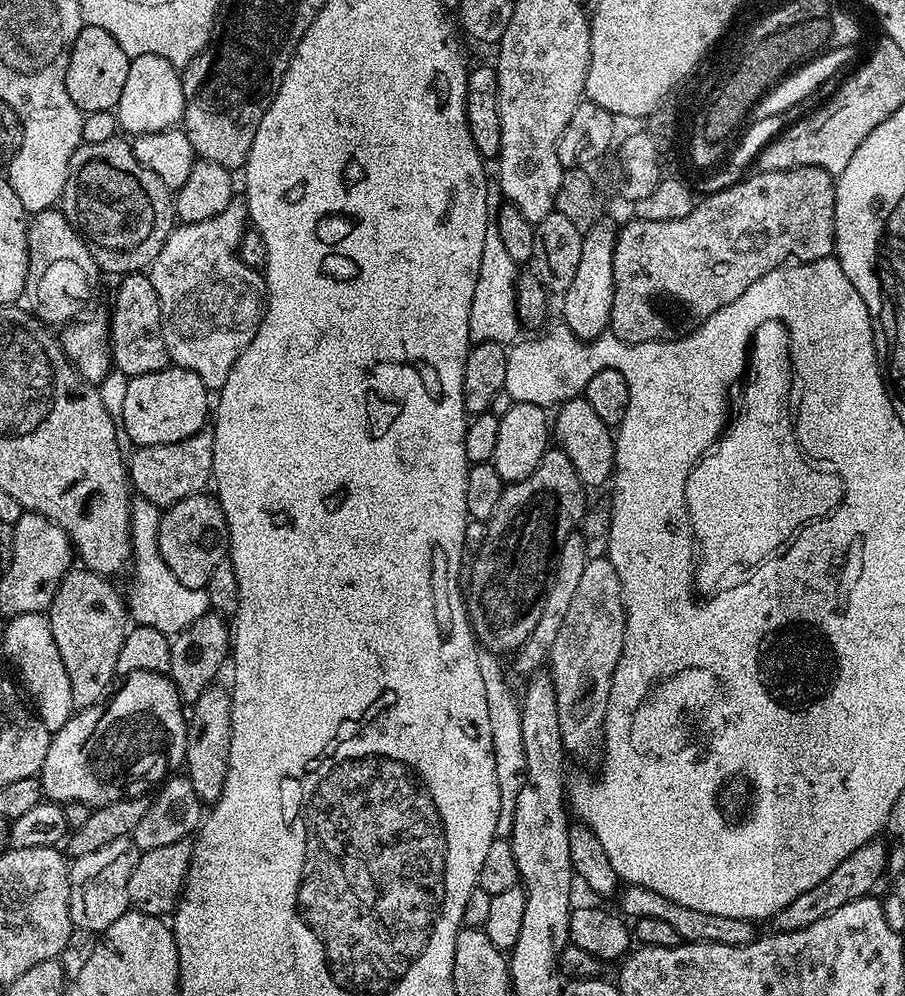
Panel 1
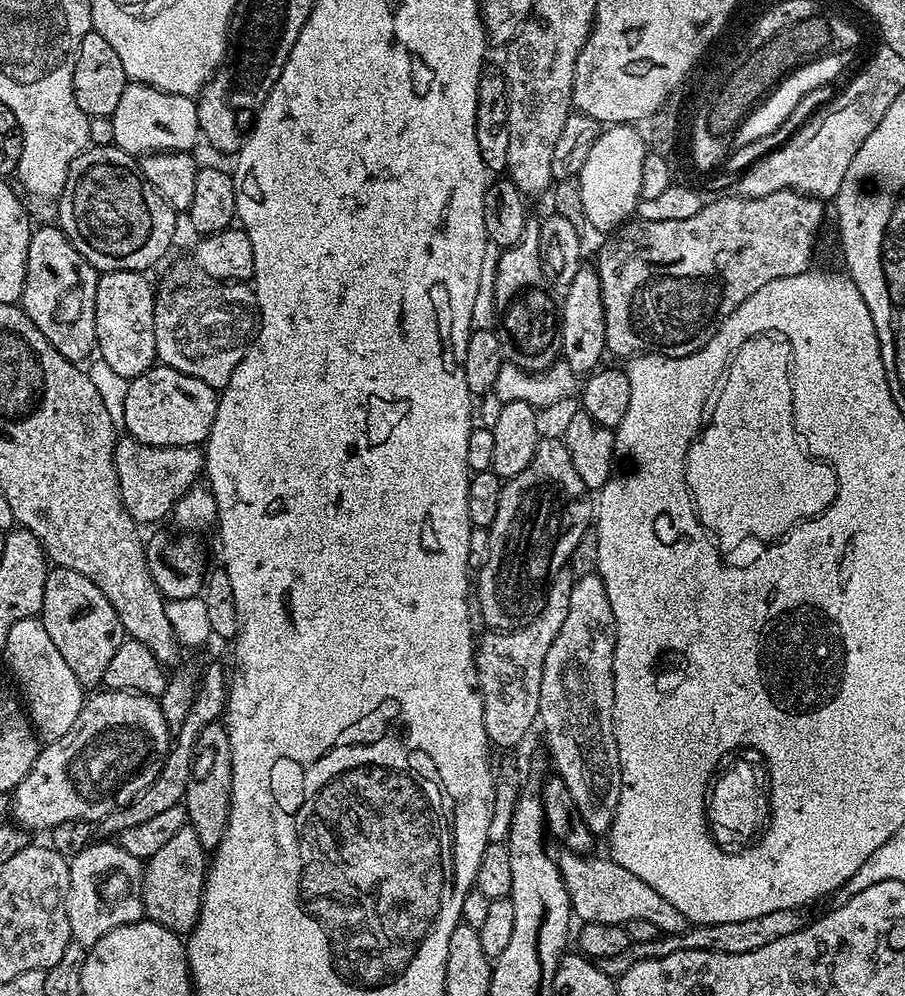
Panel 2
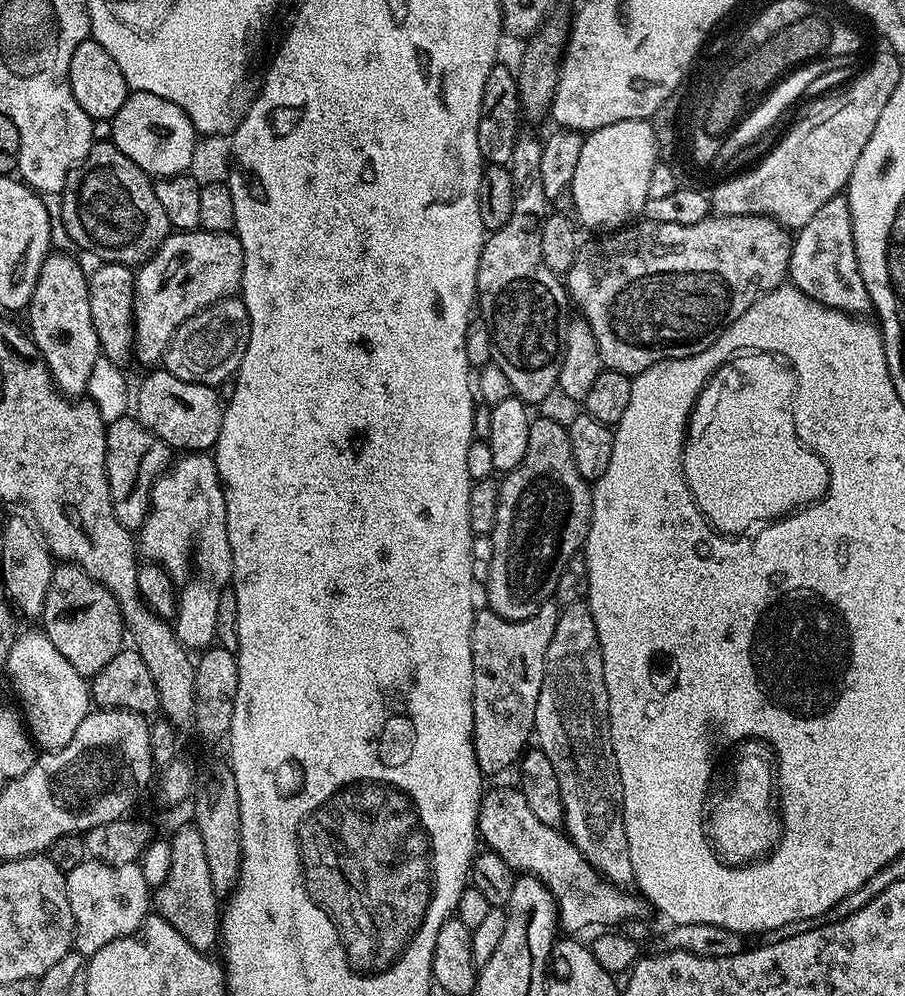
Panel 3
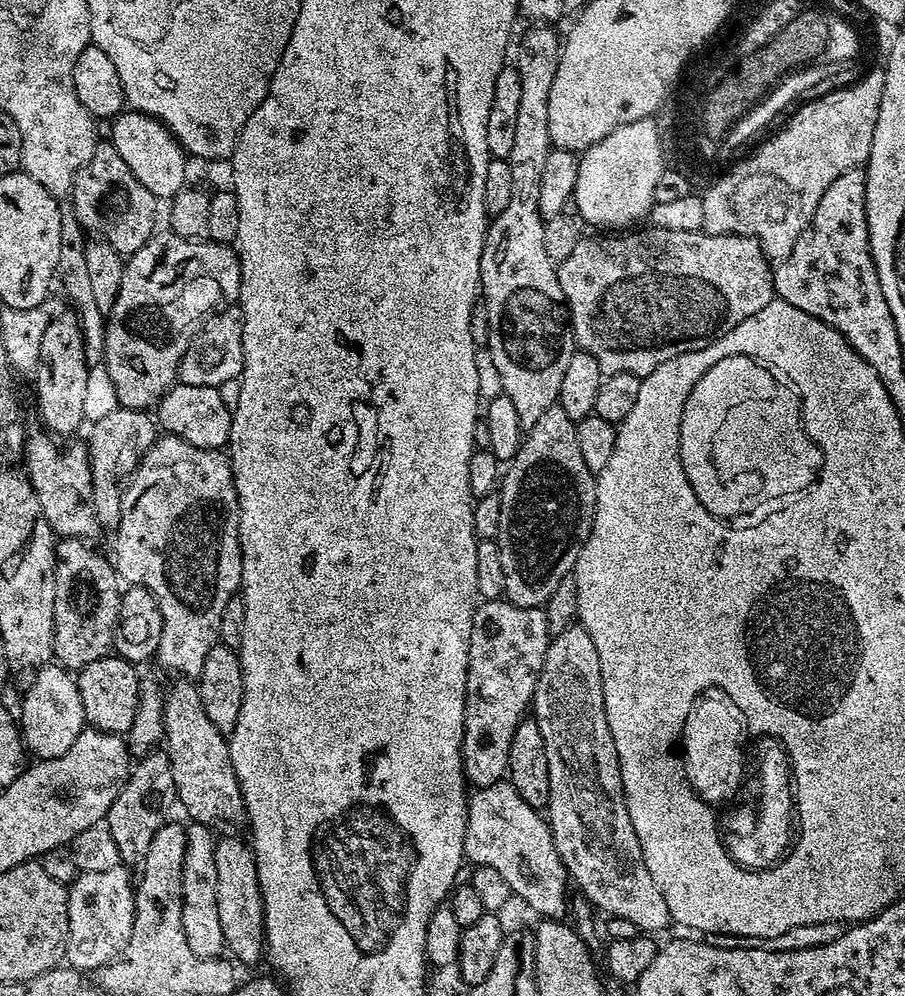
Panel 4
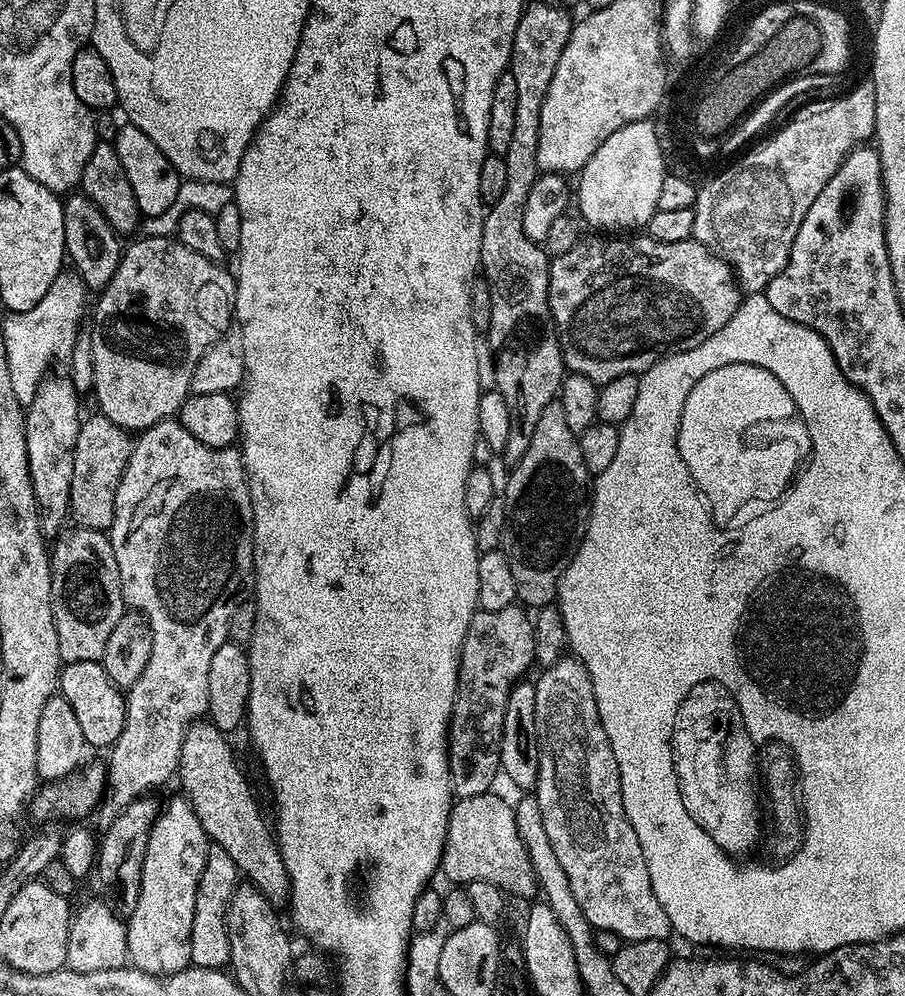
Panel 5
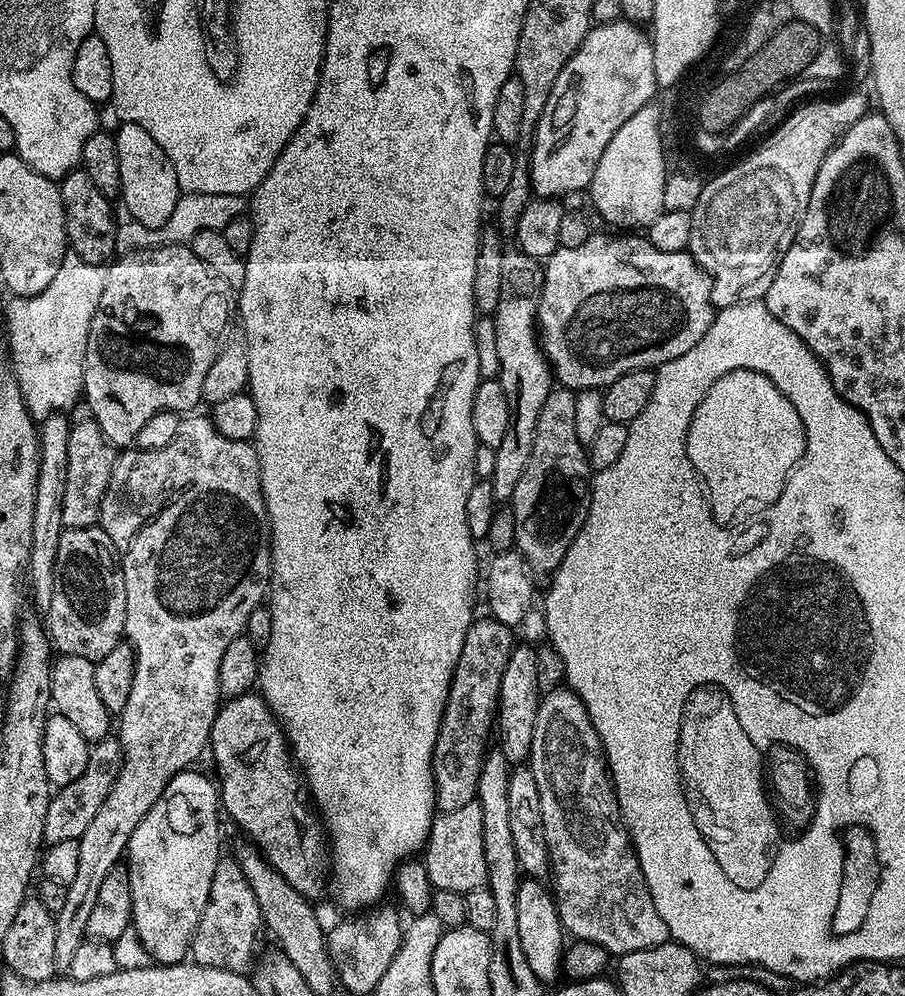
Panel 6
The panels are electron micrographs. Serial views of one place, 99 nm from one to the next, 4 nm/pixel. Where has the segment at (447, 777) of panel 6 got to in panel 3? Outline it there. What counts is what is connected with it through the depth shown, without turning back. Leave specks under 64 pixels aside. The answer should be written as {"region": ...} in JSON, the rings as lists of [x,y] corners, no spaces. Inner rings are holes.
{"region":[[[555,603],[542,605],[537,612],[530,614],[525,620],[507,620],[494,614],[491,608],[484,606],[477,611],[470,634],[470,654],[472,655],[472,705],[474,706],[474,754],[478,758],[478,766],[485,777],[492,778],[499,772],[515,765],[524,755],[534,736],[536,723],[534,710],[538,702],[538,694],[542,690],[546,650],[550,646],[550,638],[554,638],[554,630],[558,626],[561,609]]]}

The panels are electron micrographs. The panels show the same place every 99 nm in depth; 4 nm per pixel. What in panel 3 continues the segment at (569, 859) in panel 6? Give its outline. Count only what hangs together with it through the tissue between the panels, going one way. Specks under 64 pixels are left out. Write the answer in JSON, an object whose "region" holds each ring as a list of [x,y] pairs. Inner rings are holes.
{"region":[[[587,603],[569,604],[558,618],[554,638],[546,650],[542,690],[534,710],[535,743],[544,751],[546,758],[558,774],[558,790],[562,790],[564,807],[563,831],[574,842],[581,854],[611,884],[628,886],[633,883],[634,866],[630,866],[630,850],[626,842],[624,825],[624,789],[620,786],[620,775],[616,755],[612,749],[612,735],[608,732],[608,691],[602,670],[602,650],[598,642],[598,630]]]}

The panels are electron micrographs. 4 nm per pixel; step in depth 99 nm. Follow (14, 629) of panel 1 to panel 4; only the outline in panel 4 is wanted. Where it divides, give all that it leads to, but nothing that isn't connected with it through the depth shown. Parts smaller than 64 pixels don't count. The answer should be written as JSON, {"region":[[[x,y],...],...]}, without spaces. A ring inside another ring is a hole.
{"region":[[[48,664],[44,668],[39,669],[35,673],[35,680],[31,682],[24,694],[22,702],[22,714],[18,716],[18,722],[21,729],[21,737],[25,743],[27,751],[36,756],[35,759],[53,760],[66,754],[74,744],[74,739],[78,738],[78,734],[83,732],[87,720],[85,718],[85,710],[82,707],[81,694],[73,675],[58,664]]]}

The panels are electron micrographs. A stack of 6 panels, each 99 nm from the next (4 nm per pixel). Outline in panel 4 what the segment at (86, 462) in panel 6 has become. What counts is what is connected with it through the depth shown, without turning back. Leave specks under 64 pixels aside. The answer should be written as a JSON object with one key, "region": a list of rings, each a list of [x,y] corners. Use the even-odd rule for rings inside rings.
{"region":[[[116,407],[106,418],[91,421],[86,439],[90,474],[92,475],[92,510],[101,529],[115,530],[120,521],[120,503],[129,480],[136,472],[140,460],[156,441],[158,424],[147,411],[139,408]]]}

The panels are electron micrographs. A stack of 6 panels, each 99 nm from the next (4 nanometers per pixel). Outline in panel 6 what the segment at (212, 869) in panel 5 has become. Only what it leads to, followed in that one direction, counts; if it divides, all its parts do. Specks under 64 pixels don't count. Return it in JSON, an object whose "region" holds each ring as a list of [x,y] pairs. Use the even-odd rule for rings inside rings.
{"region":[[[222,858],[218,866],[214,866],[210,898],[206,902],[206,910],[202,910],[196,933],[192,935],[191,959],[197,964],[218,970],[251,973],[257,959],[256,947],[260,944],[260,932],[264,931],[264,919],[258,910],[258,898],[254,898],[254,890],[250,890],[246,874],[242,874],[235,858]]]}

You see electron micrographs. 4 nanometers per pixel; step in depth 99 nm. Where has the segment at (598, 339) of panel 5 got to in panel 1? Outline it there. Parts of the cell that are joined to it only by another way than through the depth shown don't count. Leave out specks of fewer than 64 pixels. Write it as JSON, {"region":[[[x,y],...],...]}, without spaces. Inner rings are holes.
{"region":[[[806,166],[791,168],[777,172],[753,171],[753,176],[745,175],[736,184],[709,192],[703,198],[697,199],[696,205],[686,214],[686,218],[674,218],[674,222],[650,222],[649,220],[629,219],[625,228],[621,227],[616,234],[614,246],[614,306],[612,307],[611,332],[627,344],[638,342],[654,342],[655,340],[675,340],[681,334],[687,334],[697,328],[710,314],[722,310],[722,306],[739,298],[762,274],[770,274],[770,270],[782,268],[785,264],[805,264],[815,260],[827,260],[833,255],[836,246],[836,190],[833,173]]]}

